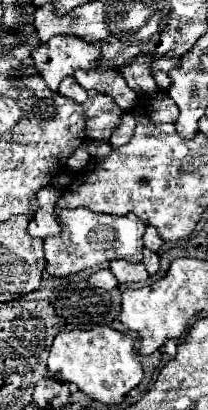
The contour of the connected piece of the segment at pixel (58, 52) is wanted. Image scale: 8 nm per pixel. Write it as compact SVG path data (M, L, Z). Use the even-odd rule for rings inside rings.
M53 36L49 42L35 48L31 58L47 86L57 90L59 82L65 76L73 76L77 70L109 70L101 64L101 46L99 42L85 42L79 36Z

